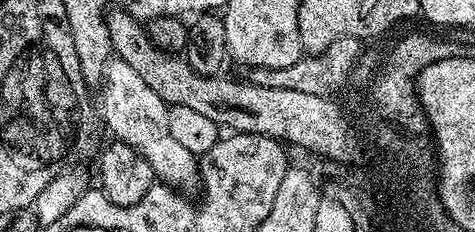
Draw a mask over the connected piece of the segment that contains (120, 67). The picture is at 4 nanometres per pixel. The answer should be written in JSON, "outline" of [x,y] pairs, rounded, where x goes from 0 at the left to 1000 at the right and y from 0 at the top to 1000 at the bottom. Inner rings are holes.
{"outline":[[[236,246],[221,280],[215,388],[219,384],[219,461],[215,444],[215,530],[238,565],[251,612],[274,625],[291,659],[316,694],[331,776],[354,797],[379,797],[385,772],[415,750],[417,685],[387,638],[371,595],[358,578],[354,517],[354,448],[291,332],[291,310],[274,297],[265,263]]]}

